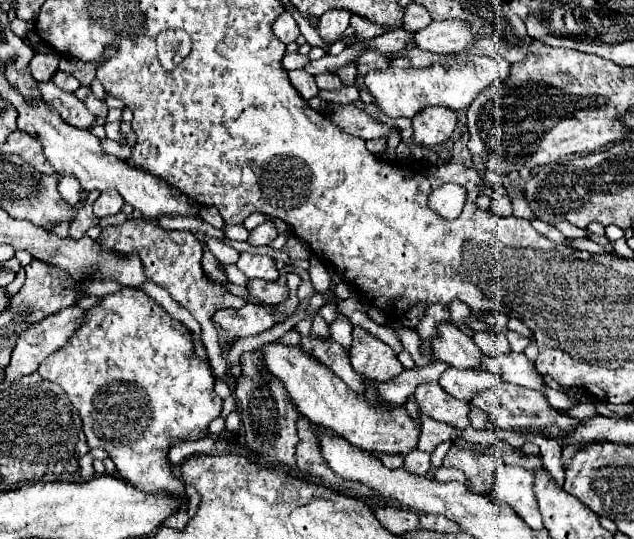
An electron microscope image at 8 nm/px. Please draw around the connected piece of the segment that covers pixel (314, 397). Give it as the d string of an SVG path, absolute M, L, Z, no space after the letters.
M268 343L262 347L266 365L274 377L278 377L298 411L310 419L312 425L322 425L350 441L352 445L368 451L368 453L394 453L408 455L416 449L420 441L422 429L408 415L406 407L390 407L376 405L368 401L364 395L354 393L346 387L342 379L338 379L328 367L306 355L300 347L286 347L278 343Z

